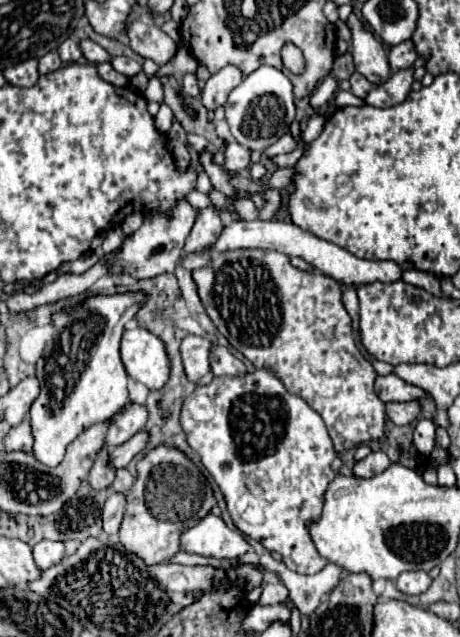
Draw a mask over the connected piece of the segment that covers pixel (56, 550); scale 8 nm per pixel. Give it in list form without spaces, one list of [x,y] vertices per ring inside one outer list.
[[[42,540],[34,546],[34,562],[40,566],[40,570],[48,570],[56,562],[64,558],[64,544],[62,542],[52,542],[52,540]]]

